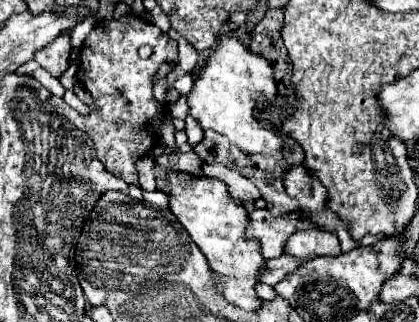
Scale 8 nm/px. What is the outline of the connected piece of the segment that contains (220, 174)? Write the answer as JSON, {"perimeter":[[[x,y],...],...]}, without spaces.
{"perimeter":[[[203,163],[201,175],[203,177],[215,177],[215,179],[223,181],[227,185],[229,195],[235,201],[239,201],[239,203],[255,203],[261,197],[259,189],[247,177],[239,175],[237,171],[227,169],[225,165],[209,165],[209,163]]]}

